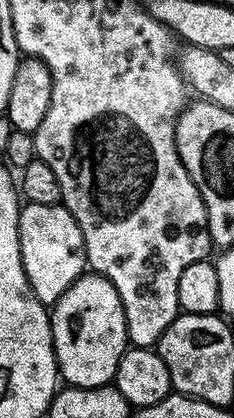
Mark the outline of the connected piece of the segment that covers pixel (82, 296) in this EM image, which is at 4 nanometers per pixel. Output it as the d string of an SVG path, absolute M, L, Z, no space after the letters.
M79 276L50 308L52 349L59 375L73 388L97 388L116 379L118 362L129 347L118 290L104 276Z

